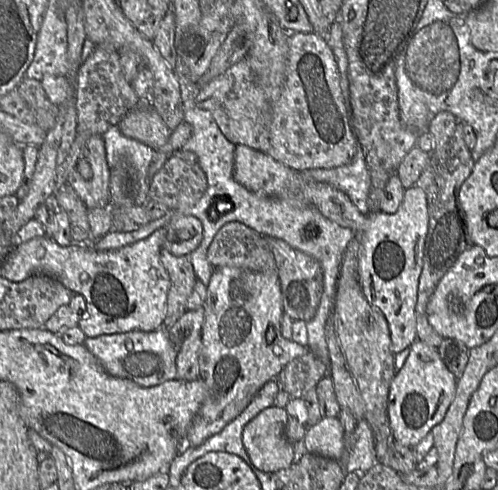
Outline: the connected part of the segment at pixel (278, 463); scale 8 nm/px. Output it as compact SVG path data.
M273 405L262 410L244 427L242 442L252 468L275 473L293 463L294 445L284 434L287 419L285 408Z

